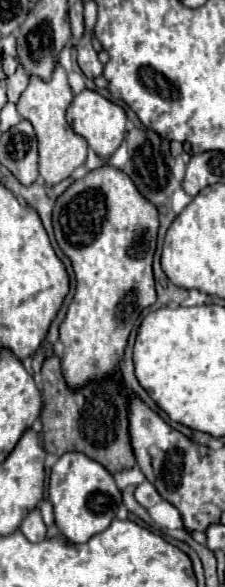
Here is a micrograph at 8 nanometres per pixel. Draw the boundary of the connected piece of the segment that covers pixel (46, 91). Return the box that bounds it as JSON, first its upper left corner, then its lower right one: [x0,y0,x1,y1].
[16,64,88,184]

